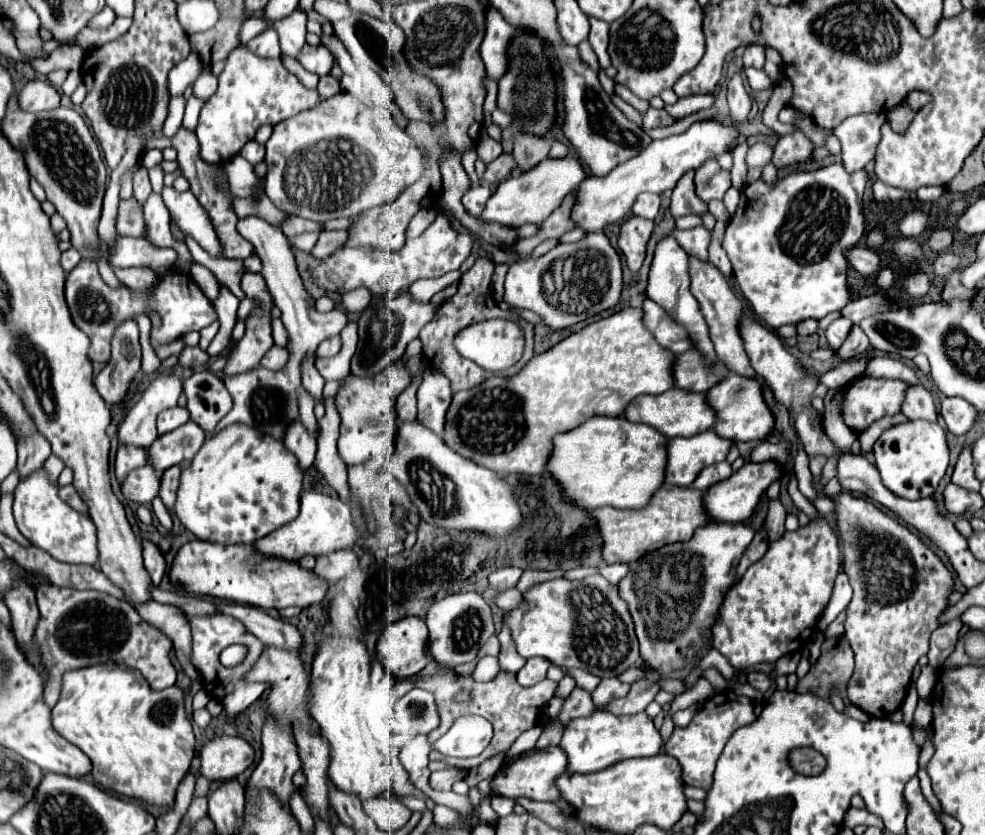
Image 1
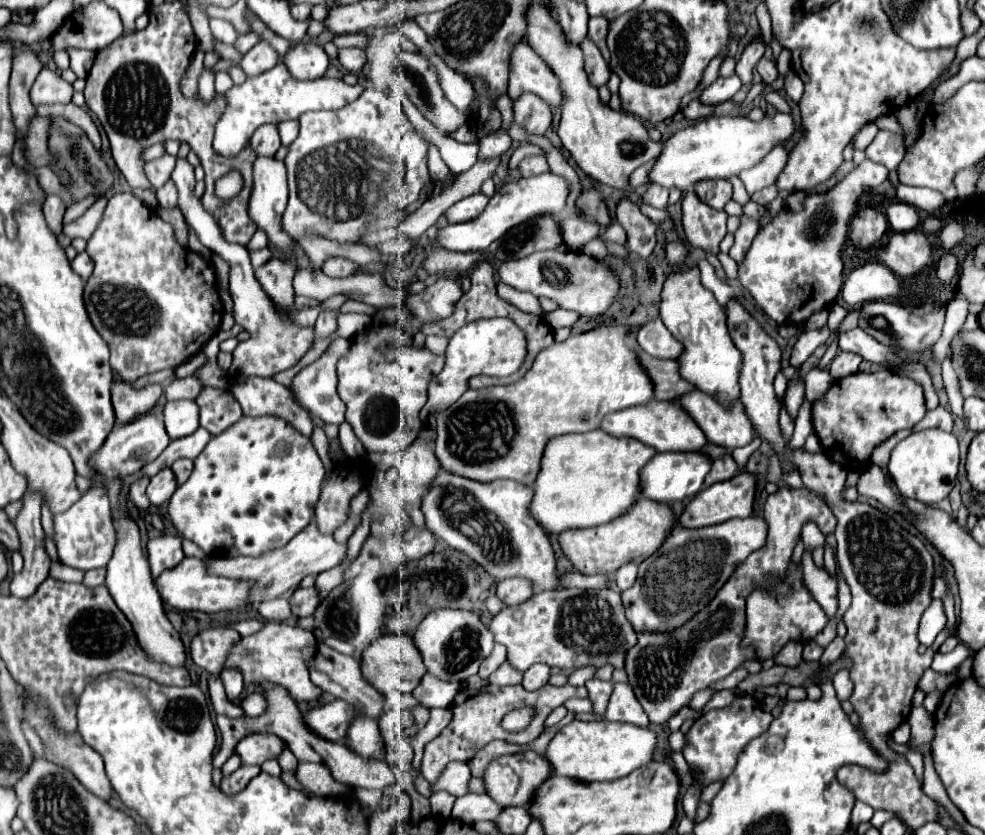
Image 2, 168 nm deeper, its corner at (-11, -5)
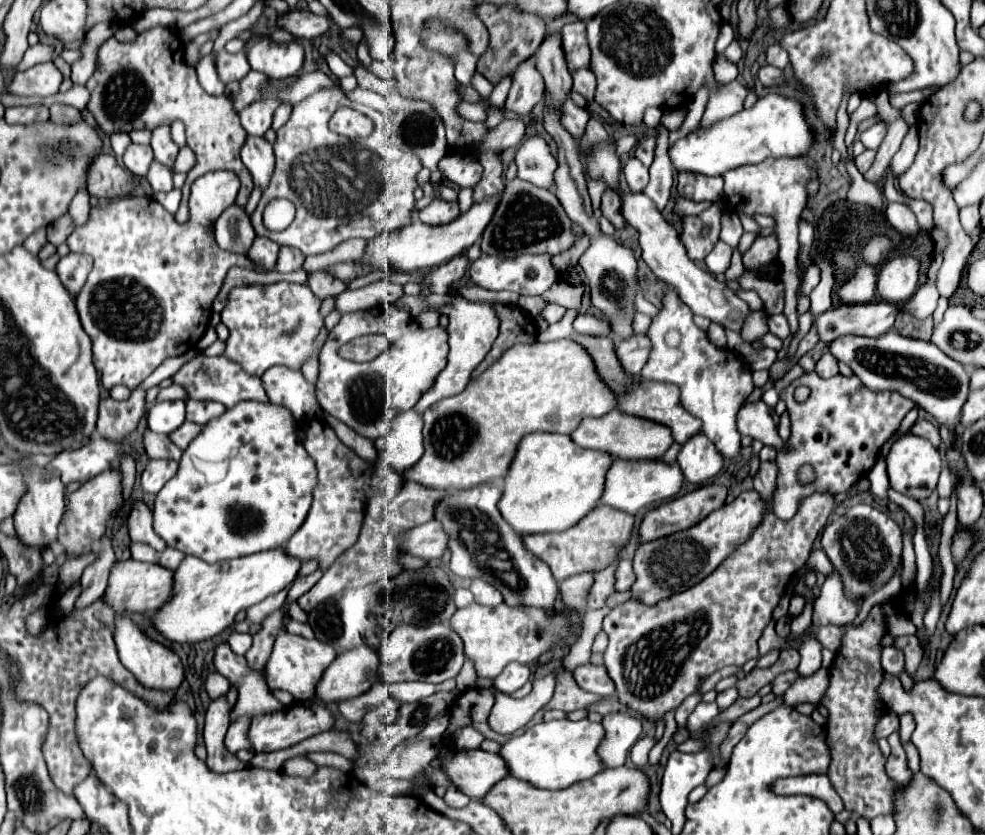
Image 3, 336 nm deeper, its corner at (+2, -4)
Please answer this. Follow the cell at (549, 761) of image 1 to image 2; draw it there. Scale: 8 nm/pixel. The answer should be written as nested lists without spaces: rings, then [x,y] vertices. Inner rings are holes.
[[[524,752],[524,754],[512,754],[512,756],[498,756],[494,758],[486,770],[484,770],[484,790],[486,794],[500,806],[528,806],[528,802],[532,800],[532,792],[542,784],[542,780],[546,780],[548,776],[552,776],[552,766],[548,764],[546,758],[542,758],[540,754],[534,752]]]

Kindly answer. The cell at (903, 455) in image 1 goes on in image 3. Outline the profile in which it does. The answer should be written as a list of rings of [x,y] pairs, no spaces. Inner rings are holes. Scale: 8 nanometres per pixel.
[[[905,435],[899,441],[893,443],[889,455],[885,457],[887,461],[887,473],[889,473],[889,483],[891,489],[911,497],[911,499],[927,499],[939,481],[939,473],[941,473],[941,453],[937,447],[931,445],[931,441],[923,439],[923,437],[915,437],[915,435]]]

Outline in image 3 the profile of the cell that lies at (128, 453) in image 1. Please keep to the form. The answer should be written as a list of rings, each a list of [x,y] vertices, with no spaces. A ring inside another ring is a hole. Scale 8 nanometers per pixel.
[[[143,501],[133,503],[127,523],[129,523],[131,541],[151,543],[151,547],[155,547],[157,551],[163,551],[163,547],[167,547],[167,543],[163,543],[163,539],[155,533],[155,529],[153,529],[153,513]]]

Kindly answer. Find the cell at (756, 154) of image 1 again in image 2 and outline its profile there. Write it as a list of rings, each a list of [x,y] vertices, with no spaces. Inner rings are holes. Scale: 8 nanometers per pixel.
[[[778,146],[758,166],[740,172],[738,178],[744,182],[748,192],[758,192],[770,184],[776,184],[776,178],[784,170],[786,162],[788,162],[788,150],[784,146]]]

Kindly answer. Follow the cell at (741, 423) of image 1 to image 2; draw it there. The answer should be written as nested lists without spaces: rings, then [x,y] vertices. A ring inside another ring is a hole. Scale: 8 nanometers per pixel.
[[[692,390],[688,396],[684,396],[684,400],[676,402],[680,408],[688,410],[688,416],[696,418],[696,424],[700,424],[700,430],[712,444],[734,450],[738,446],[746,446],[754,438],[752,424],[748,422],[740,400],[736,400],[736,404],[726,410],[716,400],[712,400],[712,396]]]

